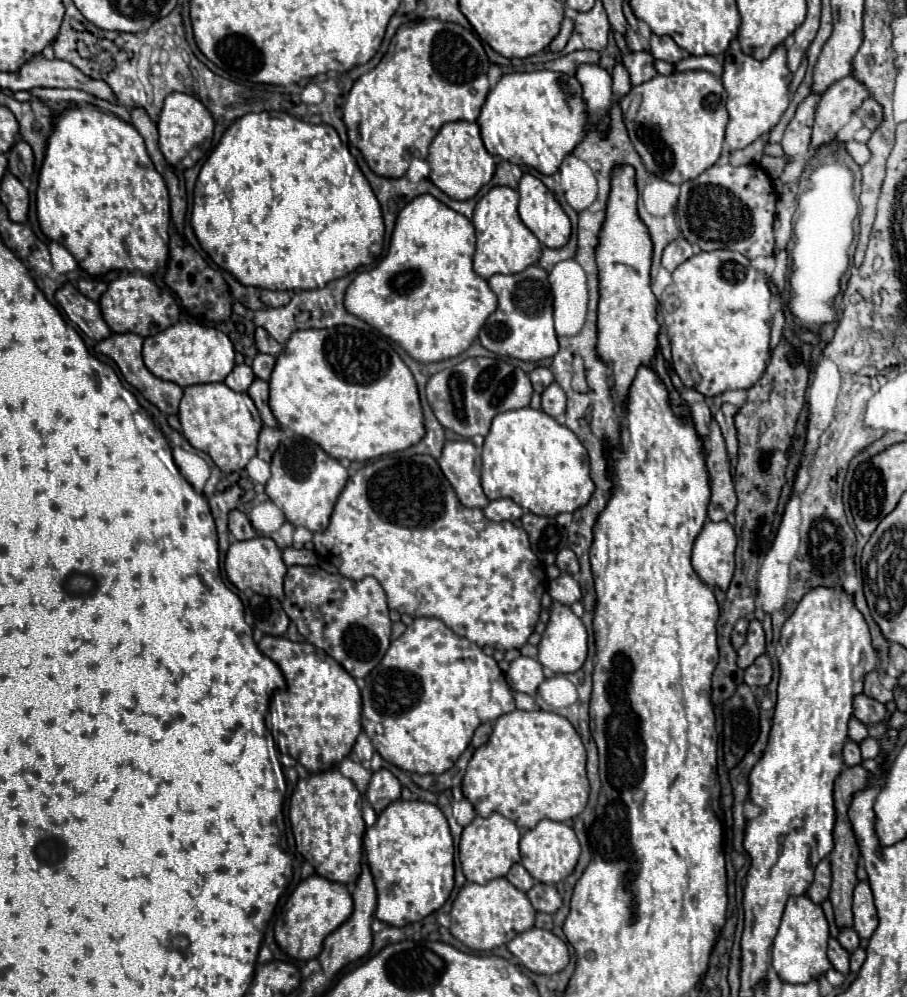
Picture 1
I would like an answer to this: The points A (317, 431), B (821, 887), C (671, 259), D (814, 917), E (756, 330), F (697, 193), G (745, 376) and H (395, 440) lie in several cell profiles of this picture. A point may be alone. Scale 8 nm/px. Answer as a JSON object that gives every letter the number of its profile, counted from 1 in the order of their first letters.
{"A":1,"B":2,"C":3,"D":4,"E":5,"F":6,"G":5,"H":1}

